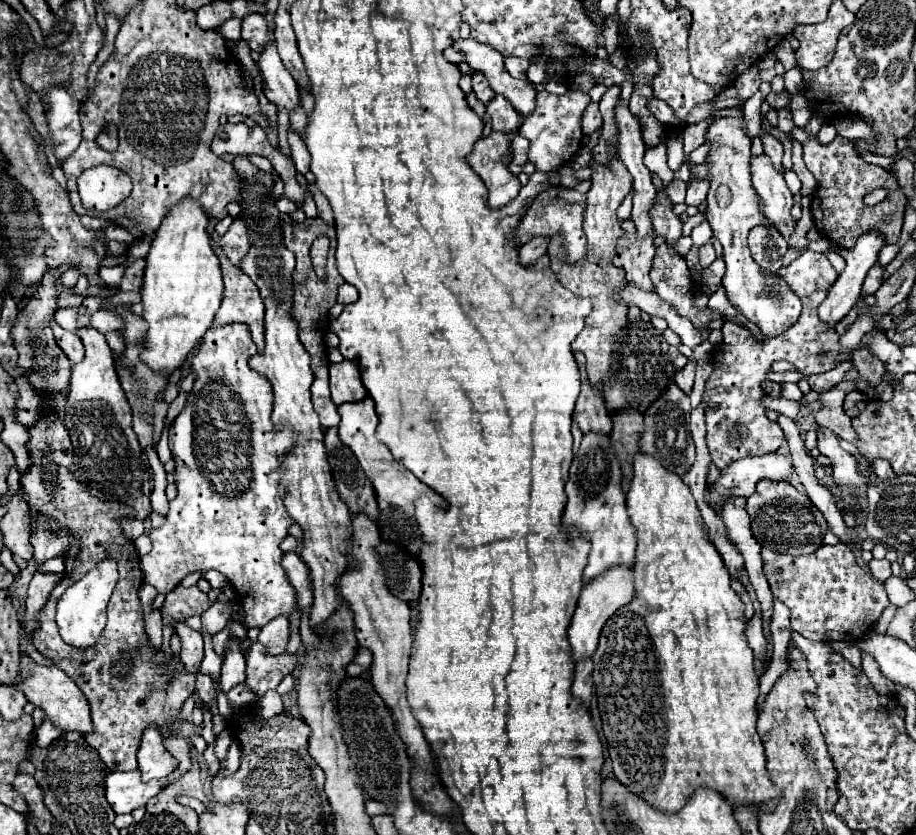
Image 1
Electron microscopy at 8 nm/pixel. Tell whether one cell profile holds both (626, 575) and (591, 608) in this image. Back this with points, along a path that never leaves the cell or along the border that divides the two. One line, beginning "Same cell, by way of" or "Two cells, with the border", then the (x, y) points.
Same cell, by way of (591, 607)

